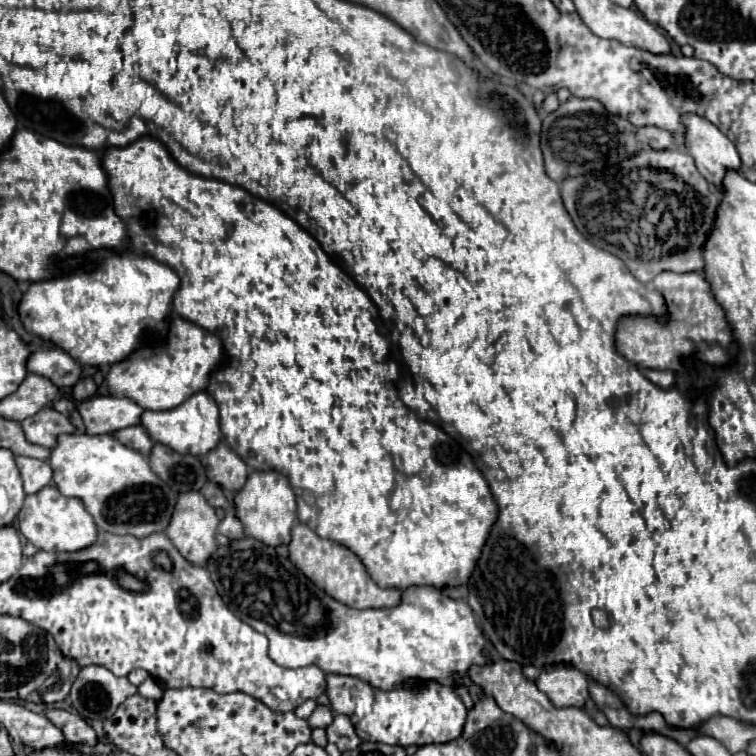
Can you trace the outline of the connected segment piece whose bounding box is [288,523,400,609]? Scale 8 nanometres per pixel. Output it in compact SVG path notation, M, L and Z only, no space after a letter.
M294 525L292 527L292 541L288 545L290 561L320 589L324 589L330 597L336 597L336 601L354 607L354 609L368 609L368 607L394 607L400 603L400 591L398 589L382 589L378 587L372 577L366 573L360 559L344 549L342 545L320 539L308 525Z

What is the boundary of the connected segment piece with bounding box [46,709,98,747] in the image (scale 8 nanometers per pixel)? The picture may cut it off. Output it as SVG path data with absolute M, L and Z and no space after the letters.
M52 709L52 711L46 711L46 717L64 733L66 741L80 743L86 747L98 745L96 731L80 715L74 715L74 713L68 713L62 709Z

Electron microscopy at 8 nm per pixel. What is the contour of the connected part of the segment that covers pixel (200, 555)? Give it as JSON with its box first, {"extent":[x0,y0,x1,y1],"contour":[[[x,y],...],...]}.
{"extent":[164,491,218,565],"contour":[[[196,491],[196,493],[180,493],[176,501],[176,509],[172,513],[172,521],[168,523],[168,529],[164,531],[170,541],[180,549],[180,555],[188,559],[194,565],[206,565],[210,555],[216,549],[216,527],[218,527],[218,517],[214,513],[214,507],[208,505],[208,501]]]}

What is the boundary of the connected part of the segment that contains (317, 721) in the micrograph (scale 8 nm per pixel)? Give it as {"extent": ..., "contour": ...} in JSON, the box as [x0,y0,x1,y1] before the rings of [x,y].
{"extent":[308,705,334,729],"contour":[[[318,705],[318,707],[312,711],[312,715],[308,717],[308,725],[310,725],[312,729],[316,729],[316,727],[326,729],[326,727],[332,723],[332,719],[334,719],[332,709],[330,709],[328,705]]]}

